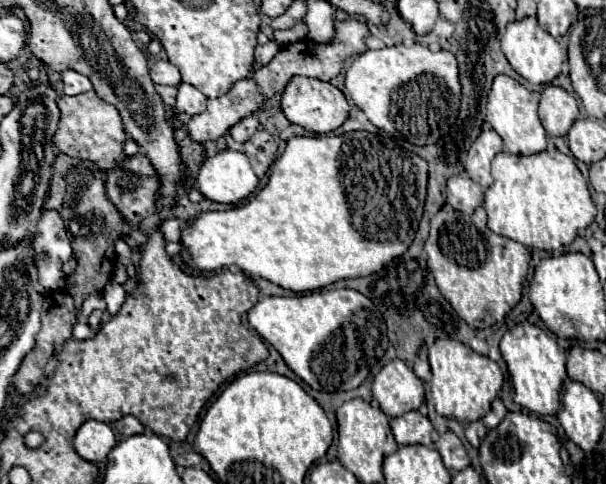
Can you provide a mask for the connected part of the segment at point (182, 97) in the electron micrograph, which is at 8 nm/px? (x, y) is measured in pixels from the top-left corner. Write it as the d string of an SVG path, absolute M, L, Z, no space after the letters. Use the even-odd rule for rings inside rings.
M180 83L178 97L176 97L176 111L188 113L190 117L200 115L206 111L206 97L196 87L192 87L188 83Z

